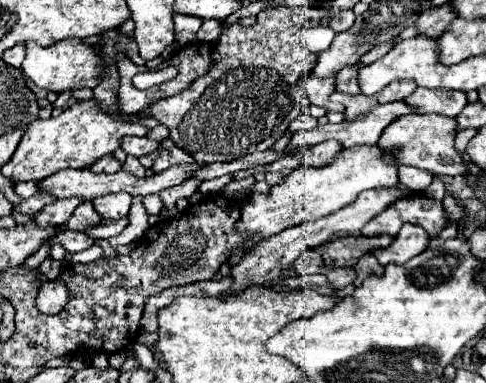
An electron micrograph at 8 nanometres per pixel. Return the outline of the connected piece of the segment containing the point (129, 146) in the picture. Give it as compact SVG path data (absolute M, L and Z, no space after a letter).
M123 137L121 147L133 157L141 157L141 155L153 153L159 147L159 143L151 141L149 137Z

